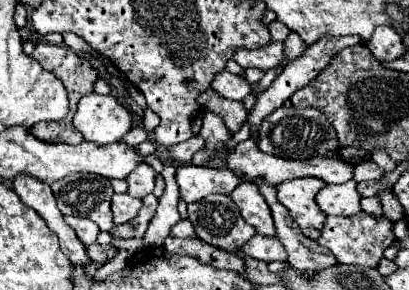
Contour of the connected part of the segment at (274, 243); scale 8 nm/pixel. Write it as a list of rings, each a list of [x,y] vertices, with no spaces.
[[[256,233],[244,247],[242,247],[244,255],[250,255],[254,259],[262,259],[262,261],[286,261],[286,249],[282,247],[280,239],[274,237],[266,237]]]

